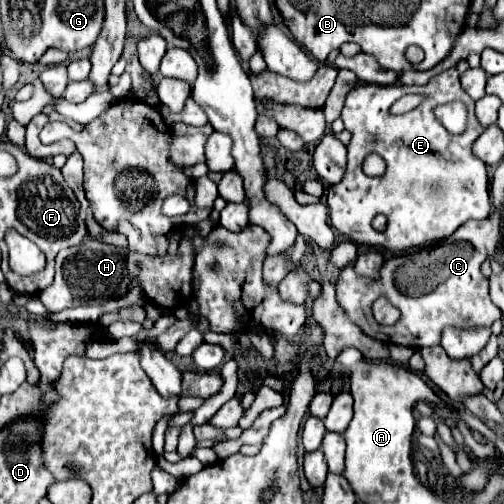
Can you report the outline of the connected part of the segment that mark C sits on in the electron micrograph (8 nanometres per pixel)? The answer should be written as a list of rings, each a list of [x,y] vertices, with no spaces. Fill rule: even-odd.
[[[495,210],[489,218],[479,220],[479,222],[467,222],[461,228],[453,232],[447,240],[443,240],[437,246],[425,248],[421,252],[413,252],[409,256],[397,256],[391,258],[383,264],[381,268],[381,278],[379,280],[369,280],[361,278],[355,274],[353,266],[347,266],[341,270],[341,276],[337,280],[337,300],[341,308],[349,314],[349,318],[371,338],[381,340],[385,344],[401,344],[409,348],[423,348],[423,346],[435,346],[441,340],[441,332],[445,326],[455,326],[455,328],[469,328],[469,326],[491,326],[495,320],[501,318],[501,310],[491,302],[489,298],[489,282],[481,274],[481,264],[487,258],[493,258],[499,246],[501,238],[501,212]],[[385,296],[395,308],[399,308],[401,318],[393,326],[379,326],[371,314],[371,304],[375,298]]]

